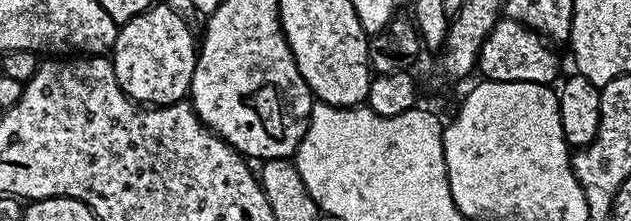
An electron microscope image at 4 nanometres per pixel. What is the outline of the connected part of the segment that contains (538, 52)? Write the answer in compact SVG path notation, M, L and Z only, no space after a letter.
M502 17L496 22L494 29L483 42L482 49L479 50L477 70L483 73L481 76L487 82L552 85L557 82L560 59L551 49L553 50L539 32L530 30L518 21Z

